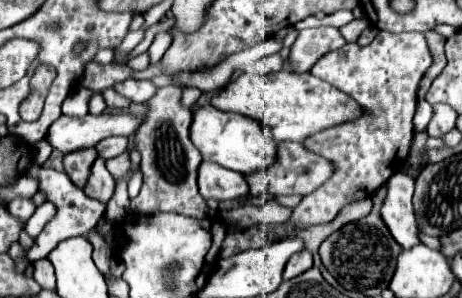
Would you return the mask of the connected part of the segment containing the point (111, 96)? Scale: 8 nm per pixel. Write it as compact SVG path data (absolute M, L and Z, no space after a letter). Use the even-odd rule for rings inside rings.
M114 87L110 89L104 89L104 99L106 99L106 105L108 107L116 107L116 109L124 109L130 105L130 101L126 101L122 95L118 95L118 91L114 91Z

